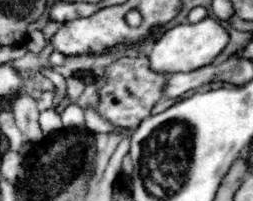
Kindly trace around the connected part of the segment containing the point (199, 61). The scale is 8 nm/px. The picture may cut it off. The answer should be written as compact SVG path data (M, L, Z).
M205 18L197 24L187 24L187 22L177 24L165 30L161 38L155 42L149 54L151 70L159 74L175 74L175 72L191 72L191 70L203 68L219 56L219 52L227 46L227 42L229 42L229 34L215 18Z

